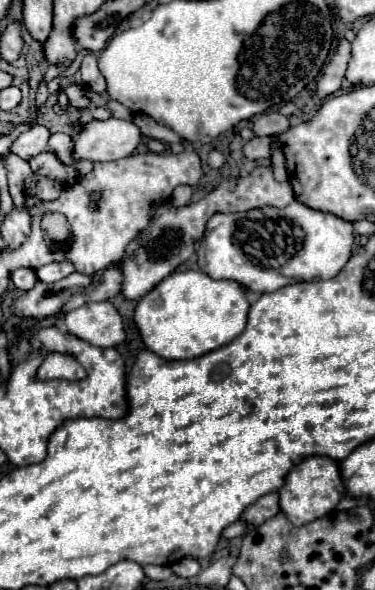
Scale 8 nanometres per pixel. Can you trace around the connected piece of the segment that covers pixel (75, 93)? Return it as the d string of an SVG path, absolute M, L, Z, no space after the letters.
M70 83L70 85L66 85L66 87L60 89L60 91L66 93L66 97L68 97L68 101L70 101L70 107L74 107L74 109L78 109L78 111L88 109L90 103L92 103L92 101L86 97L84 87L80 87L80 85L76 85L76 83Z

